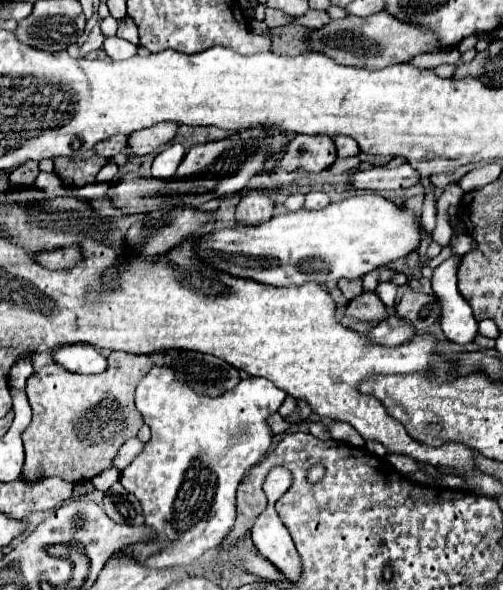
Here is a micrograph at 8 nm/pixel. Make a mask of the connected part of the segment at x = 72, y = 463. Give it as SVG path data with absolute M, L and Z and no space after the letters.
M112 352L108 354L108 368L102 374L82 376L66 372L58 364L36 370L26 386L32 422L22 432L26 450L22 476L28 480L36 476L60 476L66 482L78 484L110 468L118 448L134 438L144 424L134 406L134 390L152 366L154 362L148 356Z

